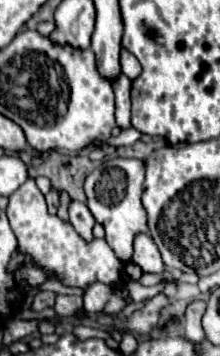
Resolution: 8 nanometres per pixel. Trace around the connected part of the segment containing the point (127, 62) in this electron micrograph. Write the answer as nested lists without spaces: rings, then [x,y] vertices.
[[[122,50],[122,54],[120,54],[120,64],[122,64],[122,72],[124,72],[130,80],[134,80],[136,76],[140,76],[140,72],[142,72],[142,66],[140,66],[138,58],[136,58],[132,52],[128,52],[128,50]]]

